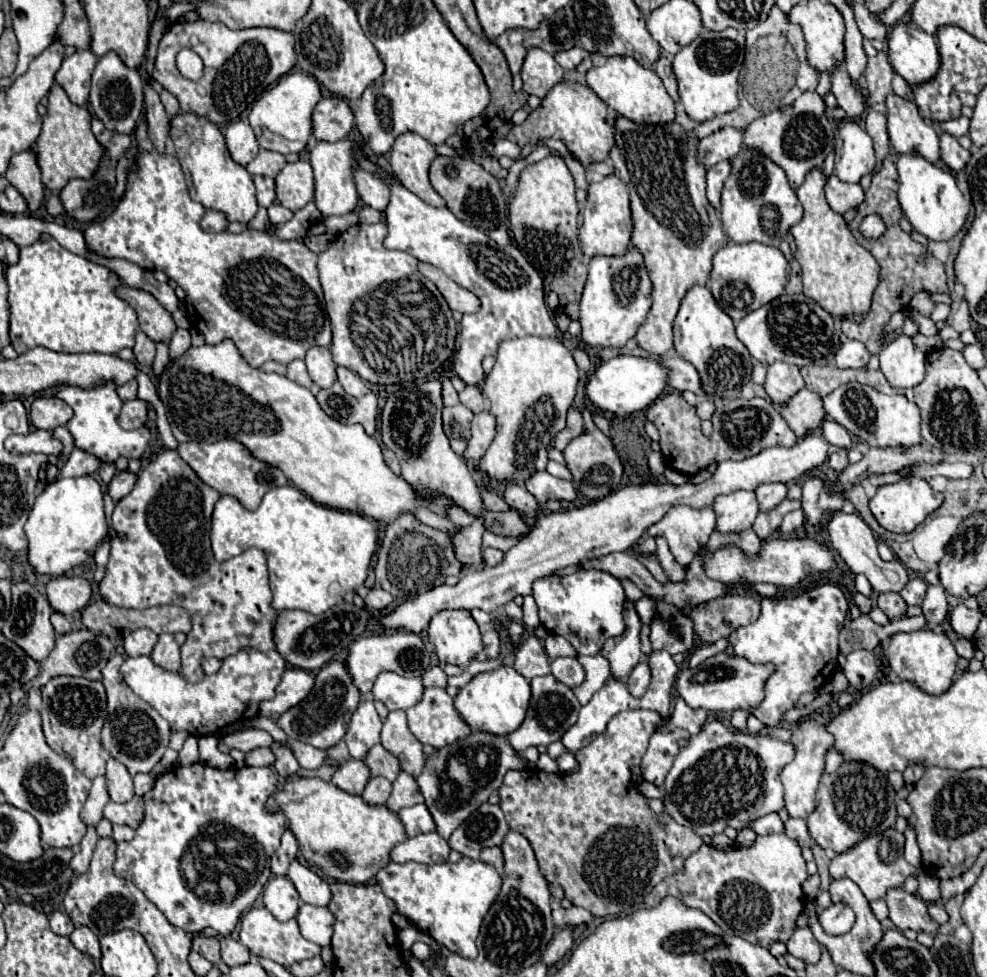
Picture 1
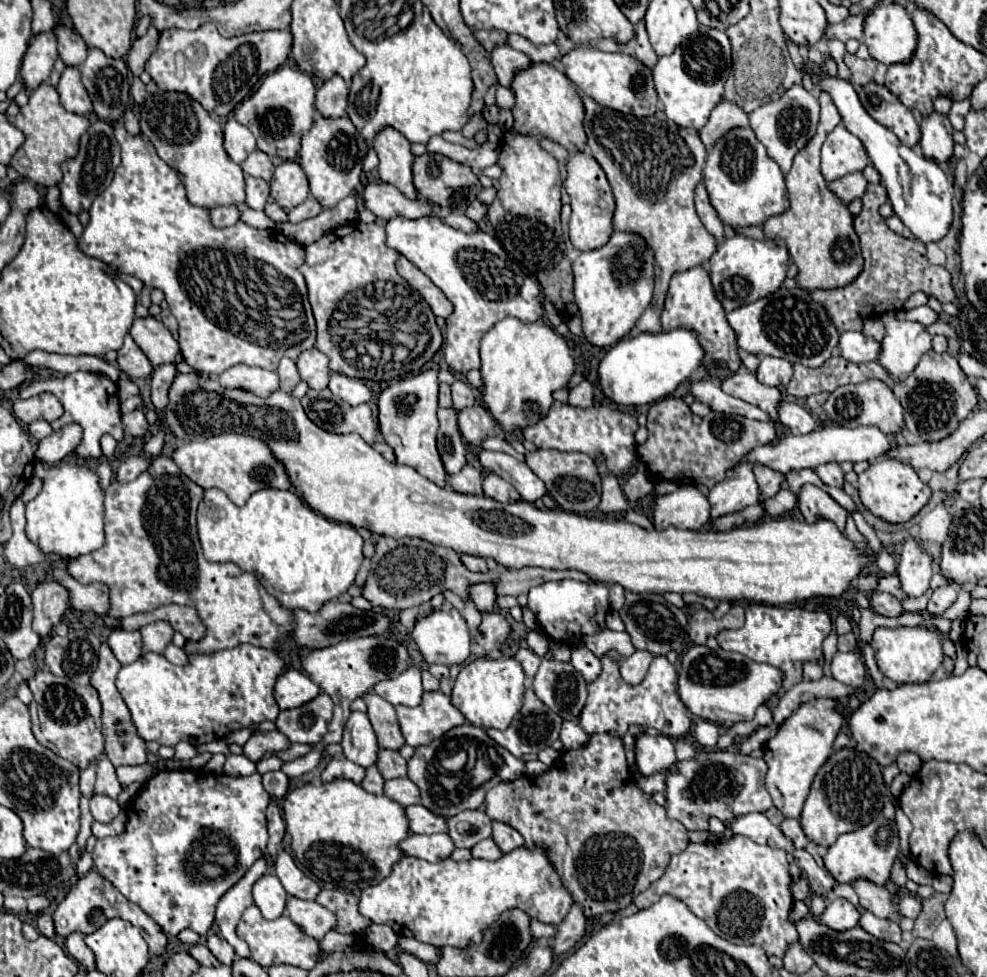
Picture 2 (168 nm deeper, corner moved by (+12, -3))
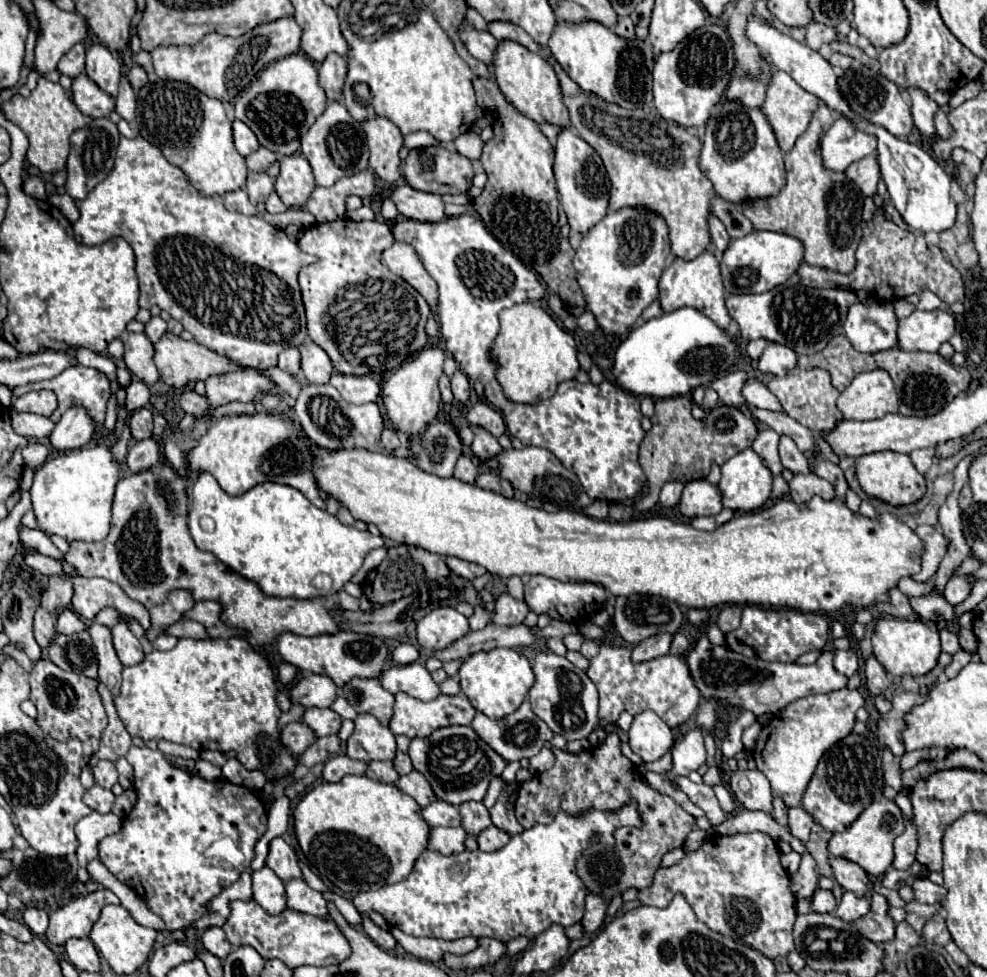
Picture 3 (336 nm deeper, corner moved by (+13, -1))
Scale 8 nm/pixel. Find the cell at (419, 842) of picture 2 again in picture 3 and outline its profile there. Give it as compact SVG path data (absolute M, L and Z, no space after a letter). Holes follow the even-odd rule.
M434 827L430 833L428 849L434 849L442 855L458 855L466 851L466 833L464 827Z

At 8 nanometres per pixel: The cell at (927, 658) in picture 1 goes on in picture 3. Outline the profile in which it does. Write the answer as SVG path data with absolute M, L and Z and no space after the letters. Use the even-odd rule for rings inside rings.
M880 619L872 631L874 657L896 677L926 675L936 667L940 655L940 637L934 627L918 619Z

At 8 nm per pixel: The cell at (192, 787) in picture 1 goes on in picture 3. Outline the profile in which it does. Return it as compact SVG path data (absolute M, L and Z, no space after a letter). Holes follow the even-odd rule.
M130 747L126 753L128 763L134 767L134 789L136 789L136 805L126 815L120 833L106 837L100 843L98 857L108 867L108 871L128 885L144 899L144 903L164 919L168 931L188 929L188 925L204 913L206 901L216 897L224 887L232 885L240 873L250 867L254 857L254 845L266 833L266 809L256 793L248 787L232 785L228 781L204 781L202 777L172 765L172 761L160 749L148 747ZM222 837L230 837L240 853L238 859L230 859L224 855L210 855L212 845Z

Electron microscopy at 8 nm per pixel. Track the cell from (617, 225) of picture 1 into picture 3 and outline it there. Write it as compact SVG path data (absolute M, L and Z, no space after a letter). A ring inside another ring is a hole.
M562 127L562 131L558 133L554 177L556 177L556 187L560 193L560 203L566 211L572 231L586 233L606 213L608 197L610 197L610 179L606 177L606 169L602 165L600 155L570 127Z

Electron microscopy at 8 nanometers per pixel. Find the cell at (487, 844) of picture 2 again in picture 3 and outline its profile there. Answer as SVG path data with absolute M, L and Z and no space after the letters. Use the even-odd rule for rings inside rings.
M490 825L488 829L484 829L484 833L478 835L478 845L482 851L498 851L508 841L510 841L510 835L506 831L498 829L496 825Z

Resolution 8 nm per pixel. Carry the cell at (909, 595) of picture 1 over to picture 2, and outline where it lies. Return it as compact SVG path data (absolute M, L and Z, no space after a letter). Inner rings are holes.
M907 539L901 545L897 575L907 597L921 597L929 589L931 557L917 545L917 541Z

